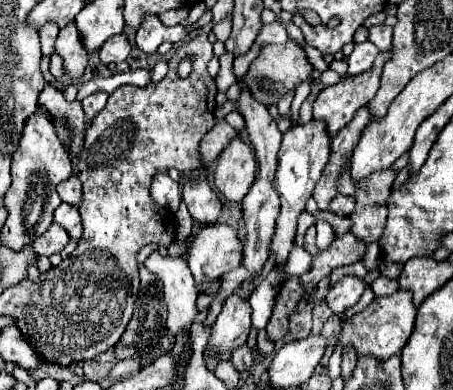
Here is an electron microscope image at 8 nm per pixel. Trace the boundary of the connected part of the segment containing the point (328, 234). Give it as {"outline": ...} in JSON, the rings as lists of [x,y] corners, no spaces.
{"outline":[[[316,220],[315,223],[317,234],[316,234],[316,245],[319,250],[324,250],[335,240],[336,235],[329,223],[324,220]]]}

